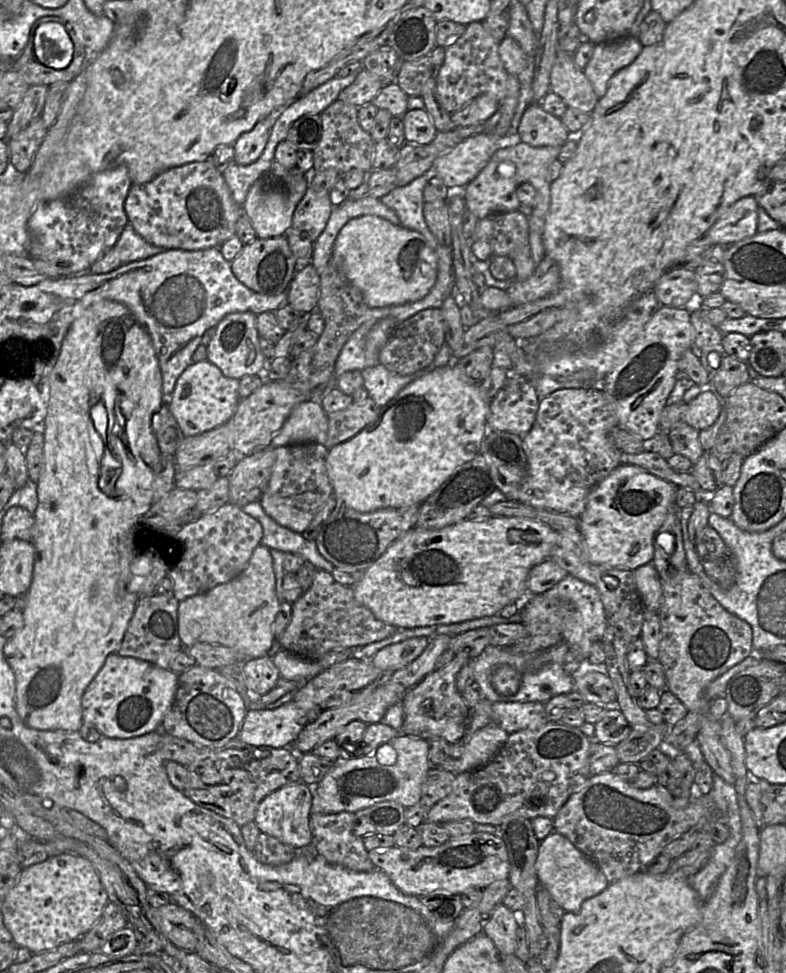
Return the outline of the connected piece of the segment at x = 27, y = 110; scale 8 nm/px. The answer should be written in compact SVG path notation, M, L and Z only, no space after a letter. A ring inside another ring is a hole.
M31 85L21 100L13 117L8 121L5 141L8 142L35 118L41 117L49 86Z

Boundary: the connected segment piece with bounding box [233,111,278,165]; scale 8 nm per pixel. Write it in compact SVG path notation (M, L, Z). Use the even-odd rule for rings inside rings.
M273 111L268 117L258 121L250 131L242 133L236 139L233 143L235 163L249 165L260 157L277 117L278 111Z

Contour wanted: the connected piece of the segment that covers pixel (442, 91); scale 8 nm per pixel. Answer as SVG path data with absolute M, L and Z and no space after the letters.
M481 21L466 25L465 31L445 46L443 64L436 69L436 87L443 108L450 114L465 107L471 100L482 94L488 94L501 102L507 93L508 73L500 59L498 48L501 41L495 39Z

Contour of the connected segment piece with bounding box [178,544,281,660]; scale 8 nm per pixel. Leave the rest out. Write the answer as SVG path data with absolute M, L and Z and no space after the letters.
M259 544L237 576L179 602L178 633L183 648L196 643L220 644L235 648L245 660L265 656L275 639L273 623L280 603L272 554L268 547Z

